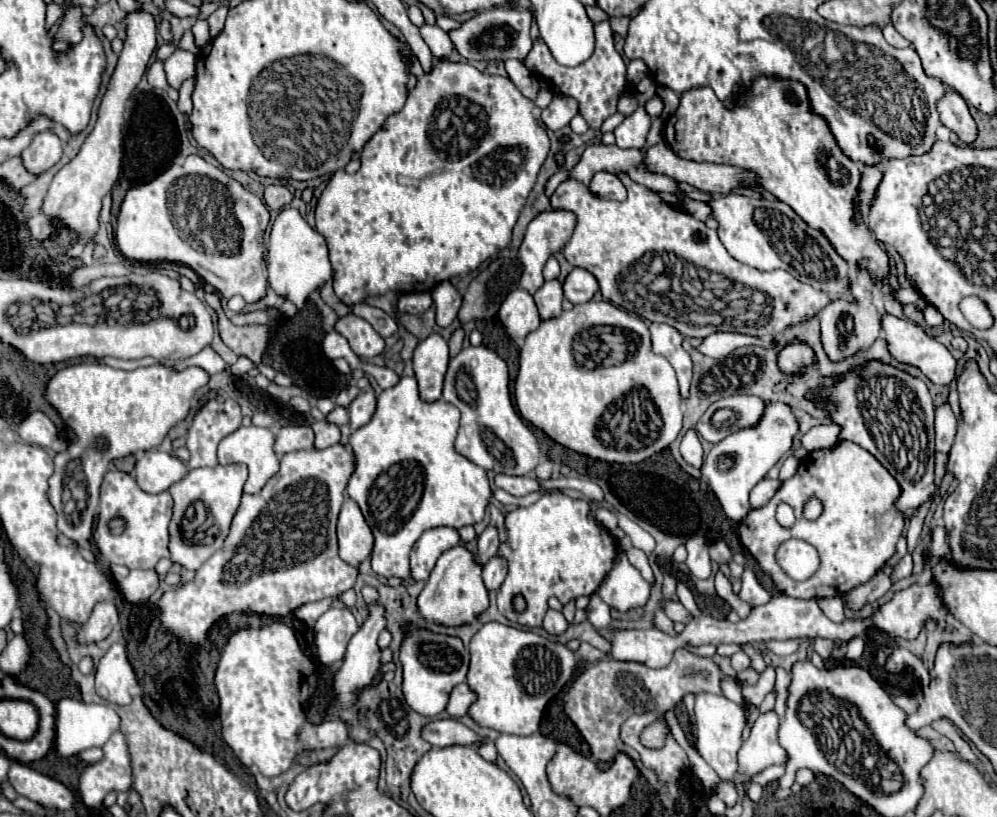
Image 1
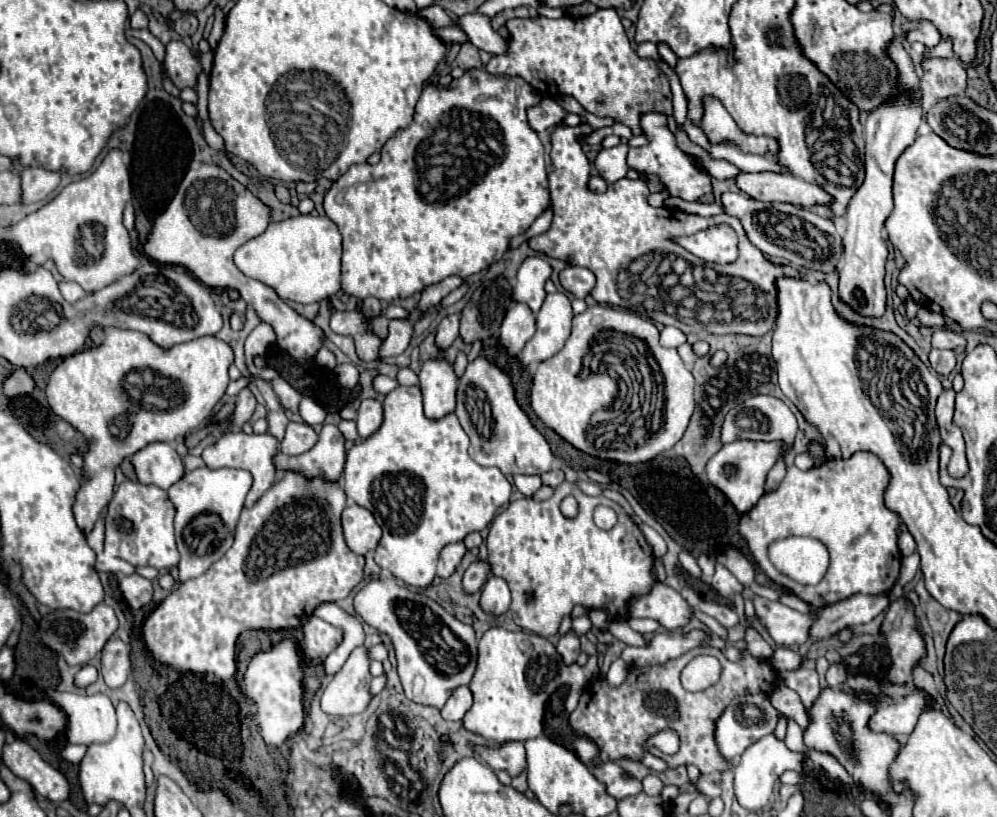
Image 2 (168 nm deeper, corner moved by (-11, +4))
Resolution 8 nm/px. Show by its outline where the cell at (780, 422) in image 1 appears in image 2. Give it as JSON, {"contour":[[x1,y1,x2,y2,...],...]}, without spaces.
{"contour":[[734,441,728,445,722,445,720,451,708,461,706,465,706,473,708,473,708,481,716,487,720,487,720,491,724,491,724,495,728,495,728,499,732,501,732,505,736,507,736,511,740,513,748,513,758,499,764,495,764,479,766,473,776,465,776,461,780,459,784,449,782,441]]}

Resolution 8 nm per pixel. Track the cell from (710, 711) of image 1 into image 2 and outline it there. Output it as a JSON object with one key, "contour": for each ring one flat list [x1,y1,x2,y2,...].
{"contour":[[742,695,742,697,734,697,730,701,730,705,724,709,724,713,716,719,714,739,716,739,720,755,728,763,734,763,748,745,752,745,754,741,762,739,764,735,770,735,776,729,776,719,778,719,778,711,770,705,770,701,768,701,766,695]]}

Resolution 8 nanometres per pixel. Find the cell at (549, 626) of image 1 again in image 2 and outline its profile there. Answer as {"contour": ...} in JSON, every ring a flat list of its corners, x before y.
{"contour":[[570,629,566,635,560,637,556,649,560,651,564,663,574,663,576,657,578,657,578,653,580,653,580,641,578,641,578,635]]}

